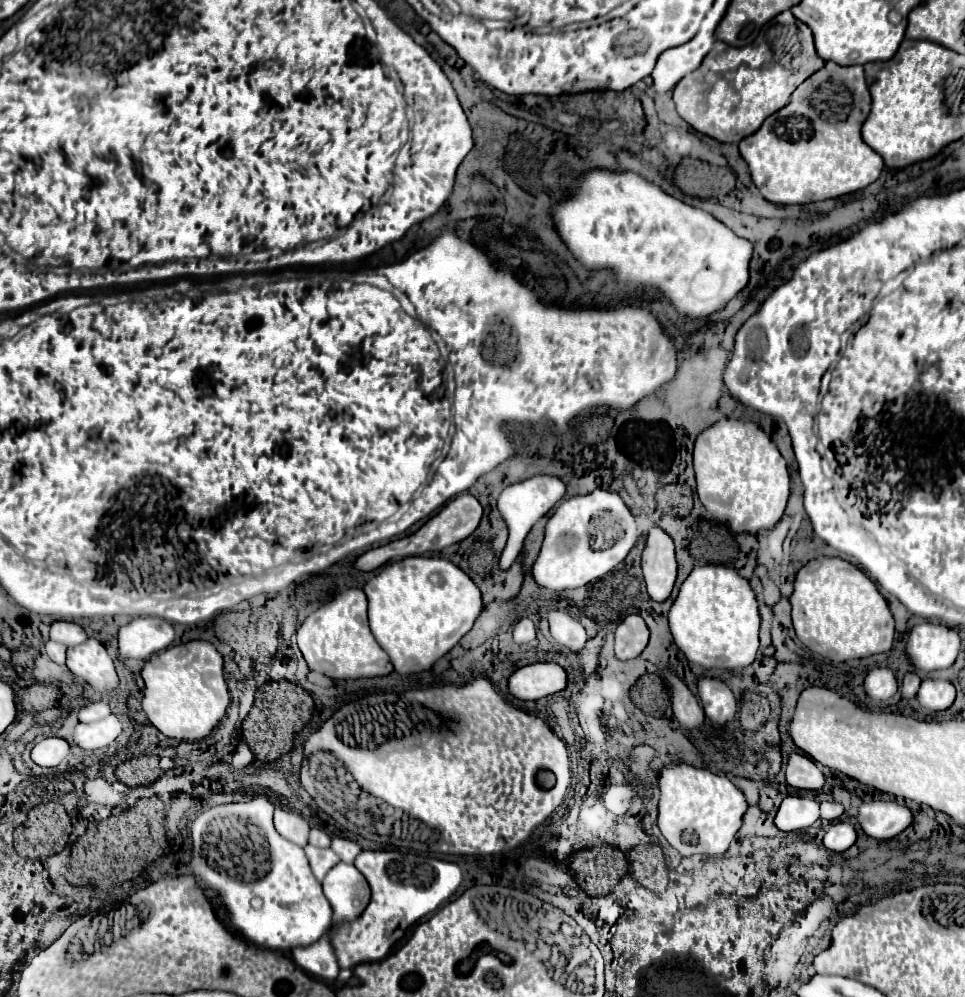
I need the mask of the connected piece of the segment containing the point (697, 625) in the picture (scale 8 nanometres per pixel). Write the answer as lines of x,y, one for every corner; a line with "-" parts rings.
694,567
682,583
668,619
676,647
684,651
688,661
704,669
744,669
758,655
760,615
756,593
748,581
730,567

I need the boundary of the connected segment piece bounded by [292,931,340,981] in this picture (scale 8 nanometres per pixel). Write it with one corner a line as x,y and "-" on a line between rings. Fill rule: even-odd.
328,931
314,945
296,947
292,951
296,953
296,963
306,973
310,973
314,977
322,977
322,979
334,981
338,977
338,973
340,973
340,967
338,967
336,953
332,949
334,949
332,947
332,937
330,937
330,931

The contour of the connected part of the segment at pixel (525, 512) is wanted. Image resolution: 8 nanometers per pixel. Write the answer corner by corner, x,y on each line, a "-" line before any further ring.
536,475
532,479
526,479
522,483
510,485
502,491
500,499
498,499
498,511
502,513
504,521
508,523
508,543
506,543
497,563
497,569
506,571
514,563
522,549
522,543
526,539
526,535
530,533
532,525
542,519
566,493
566,483
554,475

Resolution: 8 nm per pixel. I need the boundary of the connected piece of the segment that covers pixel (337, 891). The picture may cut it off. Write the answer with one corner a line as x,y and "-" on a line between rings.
340,863
334,869
330,869
322,881
322,887
324,887
326,899
332,905
330,931
336,925
358,919
364,913
364,907
368,905
366,879
354,865

